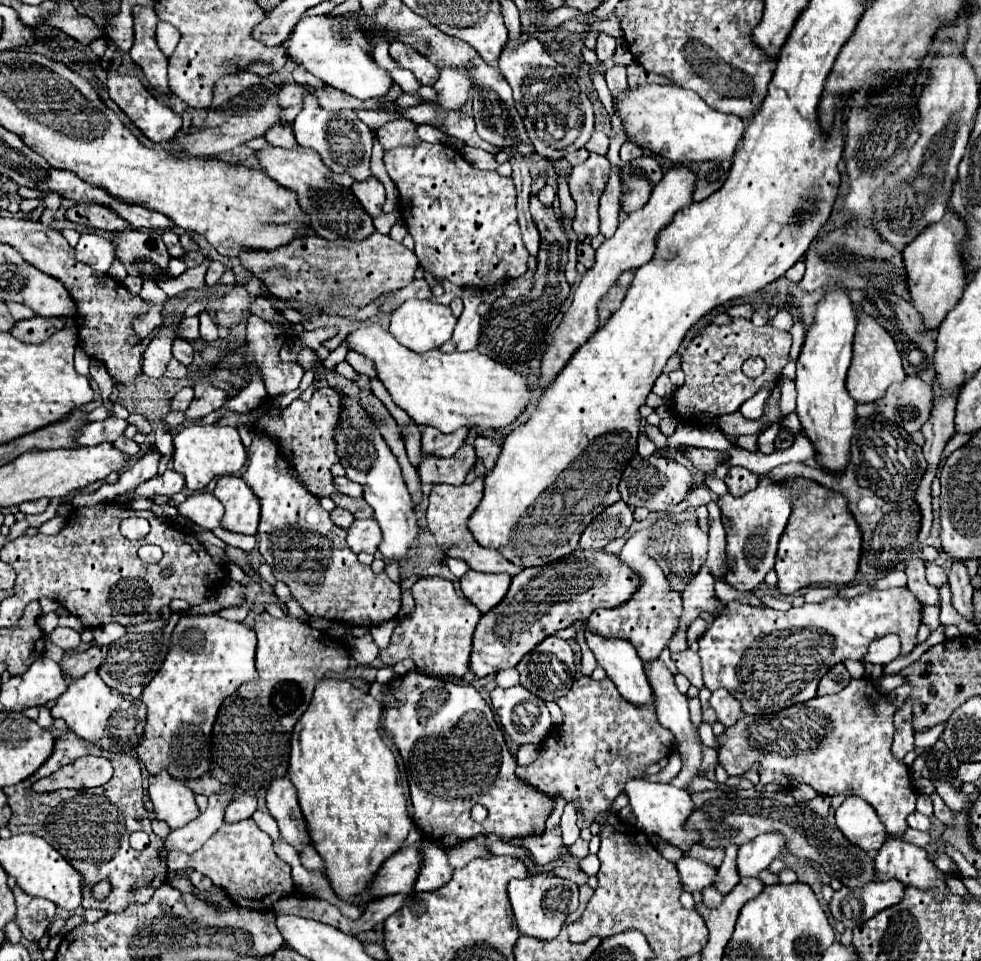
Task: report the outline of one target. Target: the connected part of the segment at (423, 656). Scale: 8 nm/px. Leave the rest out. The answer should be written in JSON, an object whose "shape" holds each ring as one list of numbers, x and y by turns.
{"shape":[[424,577,412,585,410,593,416,607,408,619,394,627,388,649,384,649,378,657,382,663,386,659,412,659,418,669,430,677,446,681,464,679,470,673,472,635,482,613,464,595,460,595,448,579,442,577]]}

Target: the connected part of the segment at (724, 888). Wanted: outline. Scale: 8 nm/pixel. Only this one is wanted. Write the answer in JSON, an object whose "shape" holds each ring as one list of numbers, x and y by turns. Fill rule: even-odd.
{"shape":[[730,845,724,849,726,855,724,855,724,861,722,865,718,867,718,879,716,879,716,889,724,895,728,895,734,885,740,881,740,875,738,875,738,869,736,869,736,855,738,855,738,847,736,845]]}

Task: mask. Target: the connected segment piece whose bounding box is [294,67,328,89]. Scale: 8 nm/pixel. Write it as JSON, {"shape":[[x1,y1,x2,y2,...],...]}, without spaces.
{"shape":[[296,67,296,69,294,69,294,81,296,81,296,83,300,83,300,85,308,85,308,87,312,87,312,89,328,87,326,83,322,83,322,81,320,81,320,79,316,79,314,75,310,75,310,73,302,71,302,67]]}

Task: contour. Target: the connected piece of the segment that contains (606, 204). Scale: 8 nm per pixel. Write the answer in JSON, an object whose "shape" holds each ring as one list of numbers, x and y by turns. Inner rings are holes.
{"shape":[[616,167,610,169,608,185,600,197,600,233,604,237,612,237,616,233,616,227,620,223,620,175]]}

